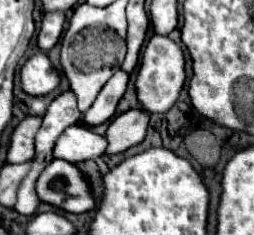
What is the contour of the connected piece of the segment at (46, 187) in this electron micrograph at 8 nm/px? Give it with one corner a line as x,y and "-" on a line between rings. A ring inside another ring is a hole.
54,159
38,177
36,193
40,201
70,213
84,213
94,207
94,193
76,165

